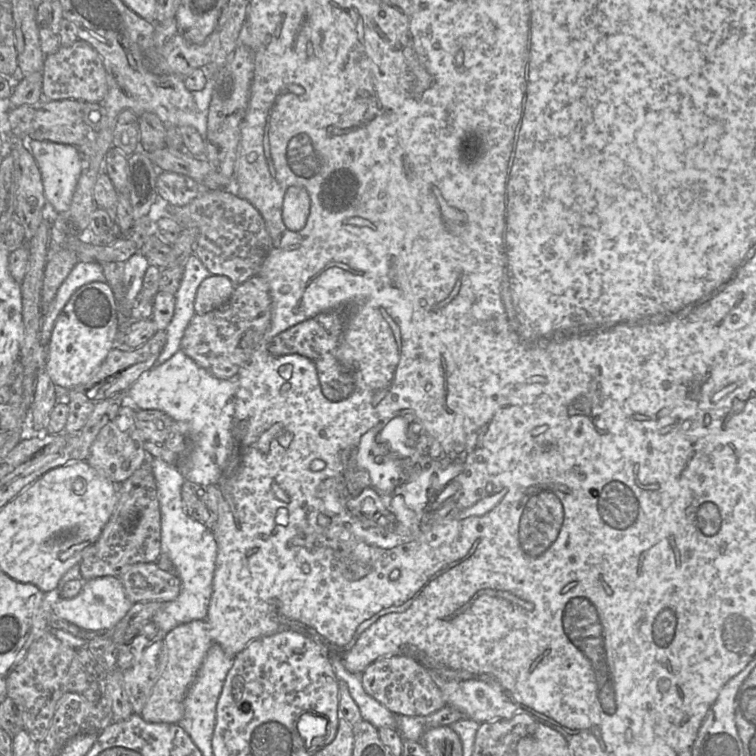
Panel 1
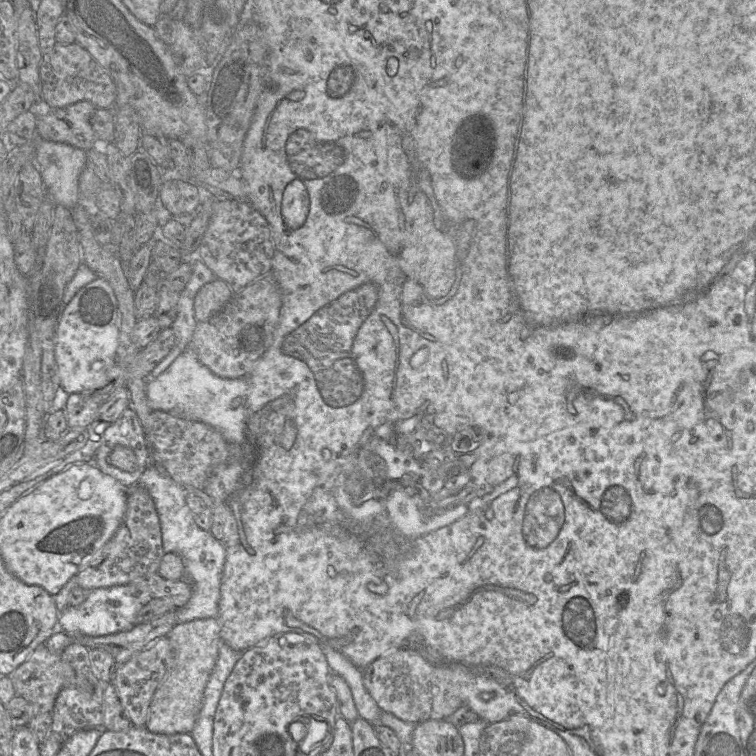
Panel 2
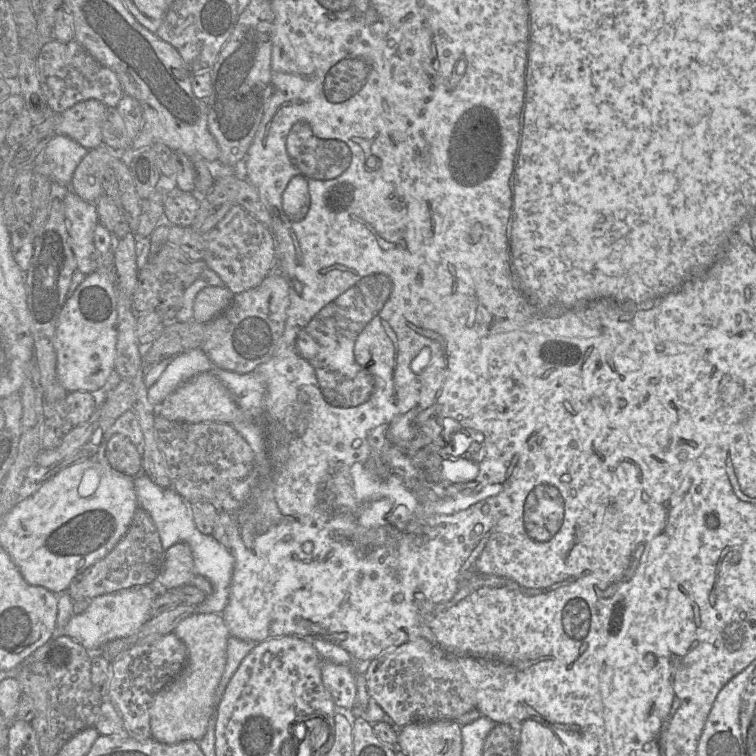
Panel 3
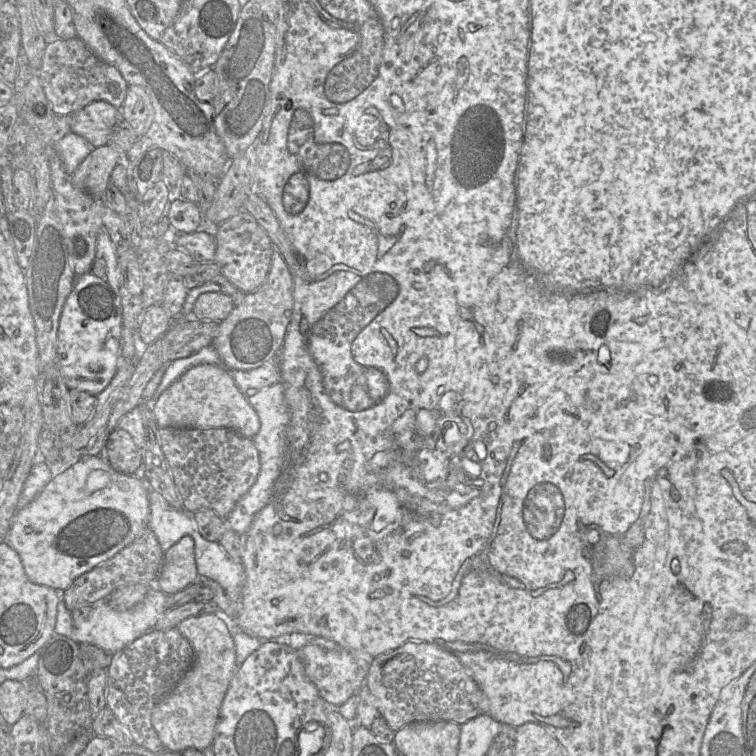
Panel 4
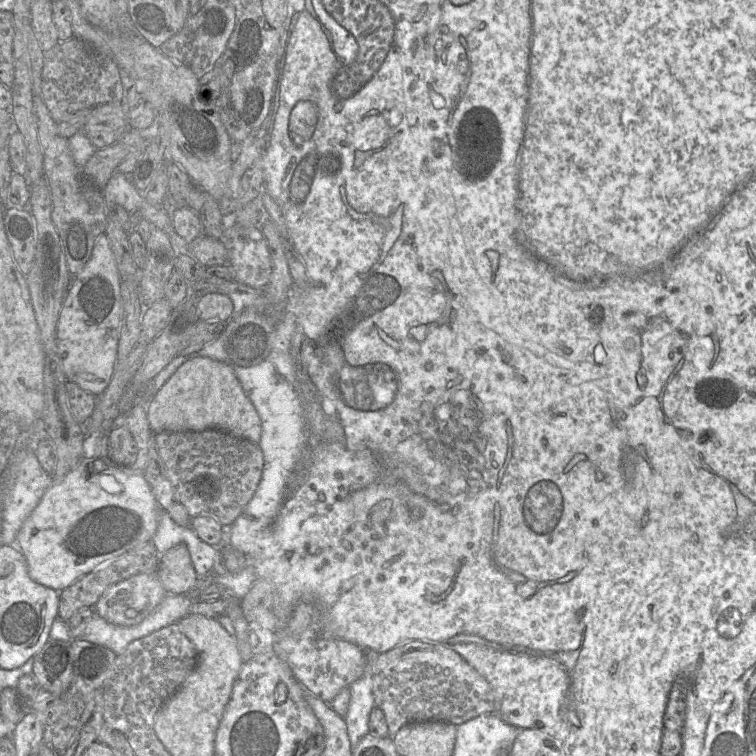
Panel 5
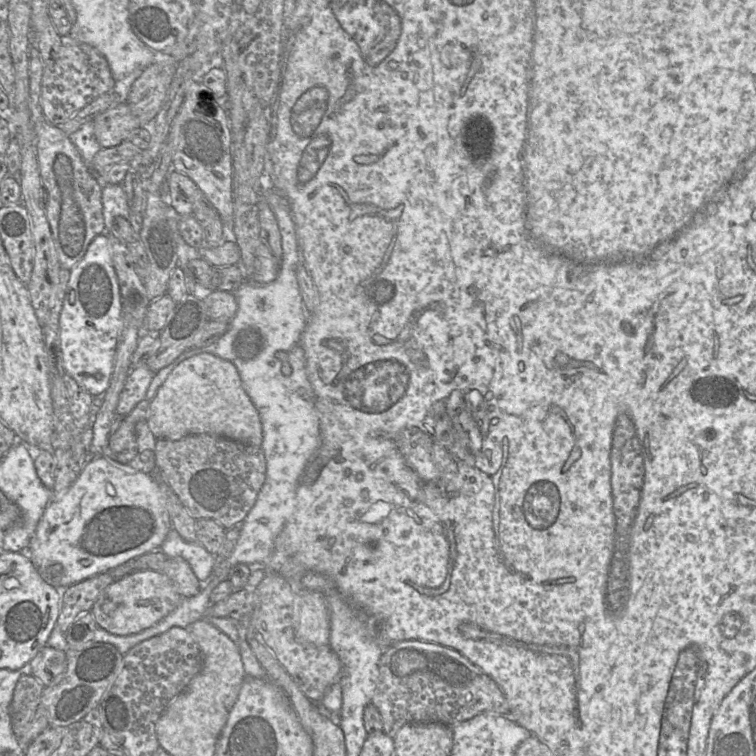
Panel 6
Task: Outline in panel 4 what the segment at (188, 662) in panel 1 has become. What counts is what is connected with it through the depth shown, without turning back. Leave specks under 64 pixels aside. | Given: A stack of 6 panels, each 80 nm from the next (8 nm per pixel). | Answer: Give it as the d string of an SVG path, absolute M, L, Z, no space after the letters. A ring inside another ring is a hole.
M217 611L189 617L176 628L191 643L195 660L179 683L157 702L151 722L166 750L180 752L192 748L202 752L214 742L220 708L237 670L234 621L226 620Z

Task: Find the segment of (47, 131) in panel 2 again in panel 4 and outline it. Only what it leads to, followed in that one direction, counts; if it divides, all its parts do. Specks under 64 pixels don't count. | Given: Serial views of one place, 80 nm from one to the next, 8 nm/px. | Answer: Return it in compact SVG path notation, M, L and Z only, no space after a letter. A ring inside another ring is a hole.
M93 101L72 114L71 132L82 136L94 148L104 146L118 120L118 112L106 101Z

